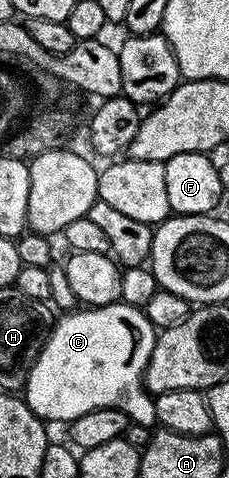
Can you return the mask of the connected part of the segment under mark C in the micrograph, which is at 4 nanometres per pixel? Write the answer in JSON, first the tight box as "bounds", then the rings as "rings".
{"bounds":[23,302,155,429],"rings":[[[118,302],[102,308],[86,307],[84,310],[69,310],[65,316],[54,323],[45,338],[41,352],[29,368],[29,379],[23,389],[23,399],[36,416],[42,421],[64,420],[70,422],[88,411],[100,408],[120,407],[130,421],[152,429],[155,424],[153,404],[154,397],[143,387],[145,368],[149,365],[155,329],[140,308]]]}

